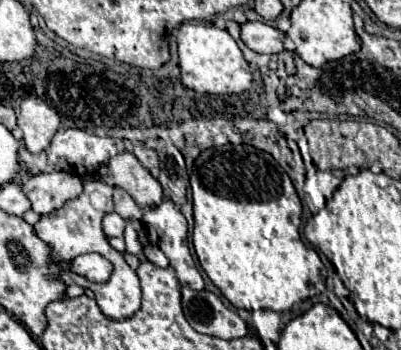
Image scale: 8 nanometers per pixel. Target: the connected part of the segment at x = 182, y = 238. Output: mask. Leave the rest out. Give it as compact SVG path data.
M163 198L163 202L155 208L144 208L142 217L143 226L147 230L147 224L149 224L149 242L151 244L159 244L159 248L165 252L165 256L169 258L169 264L175 266L175 272L177 272L177 278L183 286L189 286L193 290L203 290L205 288L205 282L191 258L191 252L189 252L188 246L188 224L181 212L175 210L173 202L169 198Z

